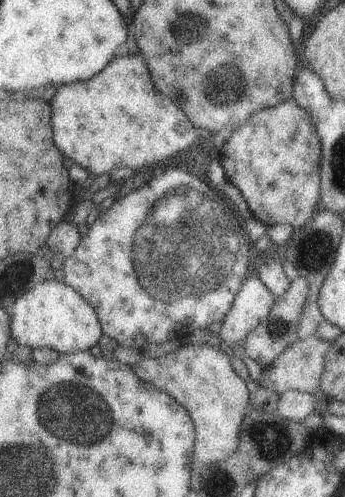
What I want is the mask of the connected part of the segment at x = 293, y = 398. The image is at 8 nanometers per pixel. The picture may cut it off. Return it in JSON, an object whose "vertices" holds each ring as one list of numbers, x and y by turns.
{"vertices":[[288,390,281,395,276,413,286,419,303,422,307,416,317,412,318,402,315,393]]}

